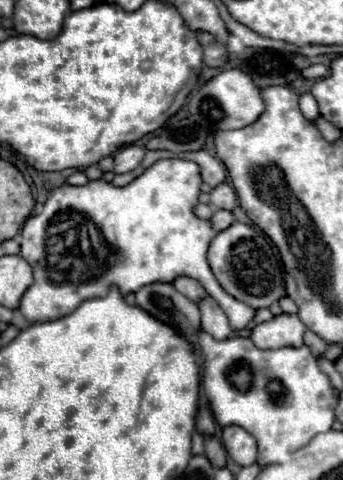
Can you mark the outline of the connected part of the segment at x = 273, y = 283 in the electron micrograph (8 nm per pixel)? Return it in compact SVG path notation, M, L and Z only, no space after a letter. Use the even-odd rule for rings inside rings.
M234 222L230 228L218 232L208 248L208 264L218 280L218 284L236 300L248 304L250 308L268 308L272 302L284 296L282 276L278 262L274 258L274 248L270 238L242 222Z

